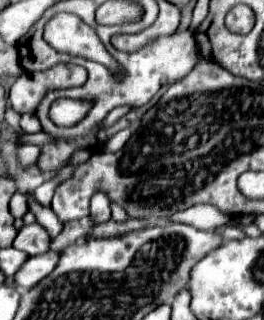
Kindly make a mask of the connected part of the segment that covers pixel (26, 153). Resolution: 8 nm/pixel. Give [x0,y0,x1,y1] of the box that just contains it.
[16,145,40,167]

